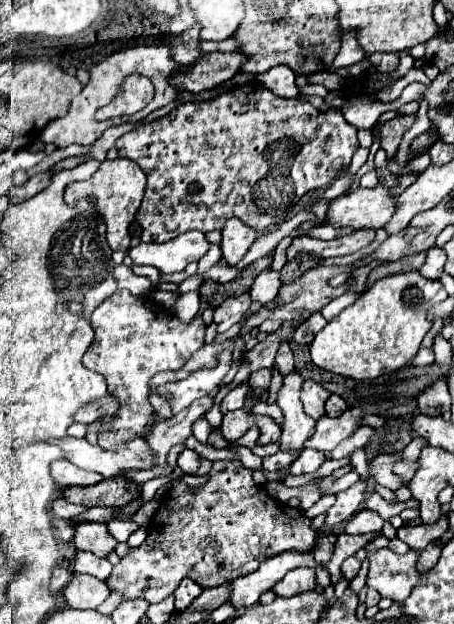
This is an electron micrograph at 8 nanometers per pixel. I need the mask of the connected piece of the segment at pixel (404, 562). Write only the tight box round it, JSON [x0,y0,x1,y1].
[365,544,421,602]

